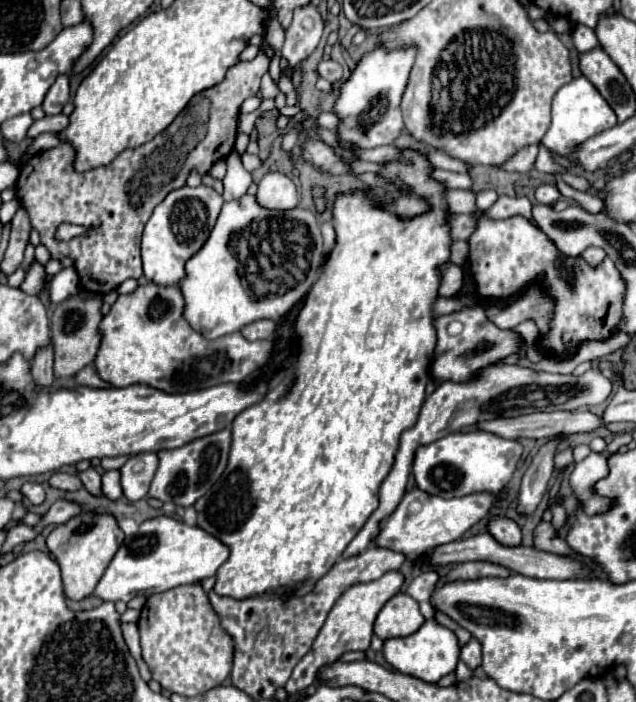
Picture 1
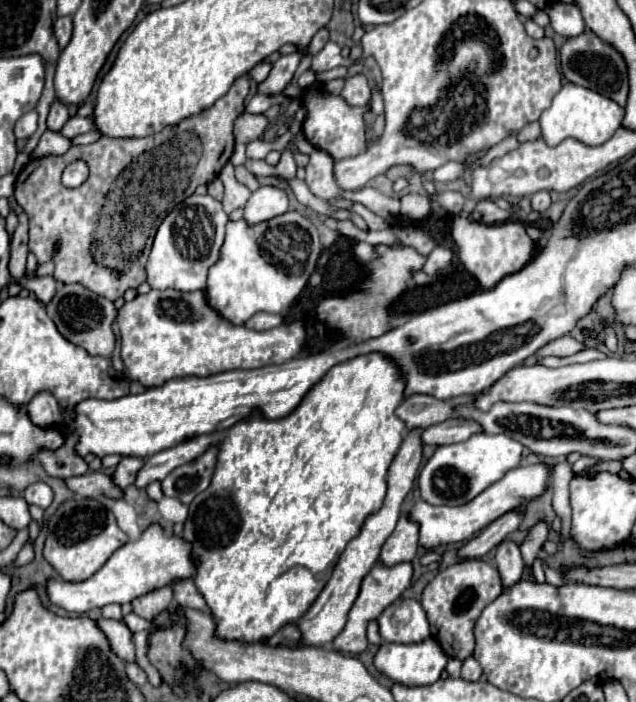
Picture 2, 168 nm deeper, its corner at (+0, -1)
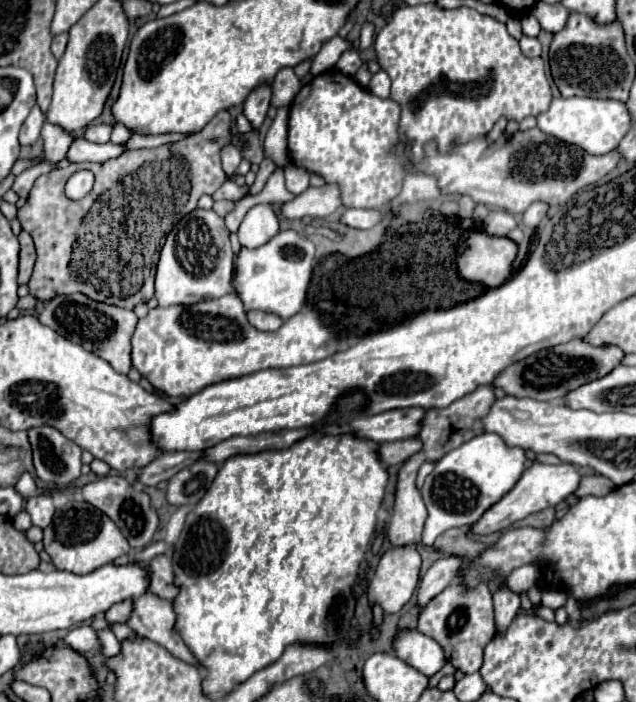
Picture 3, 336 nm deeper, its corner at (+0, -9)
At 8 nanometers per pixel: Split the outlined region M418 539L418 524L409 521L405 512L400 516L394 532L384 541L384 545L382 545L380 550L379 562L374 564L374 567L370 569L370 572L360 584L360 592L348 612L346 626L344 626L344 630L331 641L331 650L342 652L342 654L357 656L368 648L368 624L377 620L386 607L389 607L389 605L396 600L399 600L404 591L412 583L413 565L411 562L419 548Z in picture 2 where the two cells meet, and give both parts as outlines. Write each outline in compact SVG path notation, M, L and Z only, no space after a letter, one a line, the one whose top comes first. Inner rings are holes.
M406 512L394 528L394 532L384 541L380 550L379 562L386 567L400 563L411 563L419 548L419 527L408 520Z
M380 562L374 564L374 567L370 569L370 572L364 577L360 584L360 592L348 612L344 630L331 641L331 650L342 652L342 654L357 656L368 648L368 624L377 620L382 611L396 600L399 600L404 591L411 585L413 579L412 566L411 563L400 563L399 565L394 565L394 567L386 567Z

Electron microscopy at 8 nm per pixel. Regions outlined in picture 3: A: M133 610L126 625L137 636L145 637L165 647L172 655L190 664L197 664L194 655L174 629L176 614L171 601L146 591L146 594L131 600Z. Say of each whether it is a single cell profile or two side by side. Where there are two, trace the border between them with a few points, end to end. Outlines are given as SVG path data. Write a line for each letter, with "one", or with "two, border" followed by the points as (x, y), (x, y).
A: one

